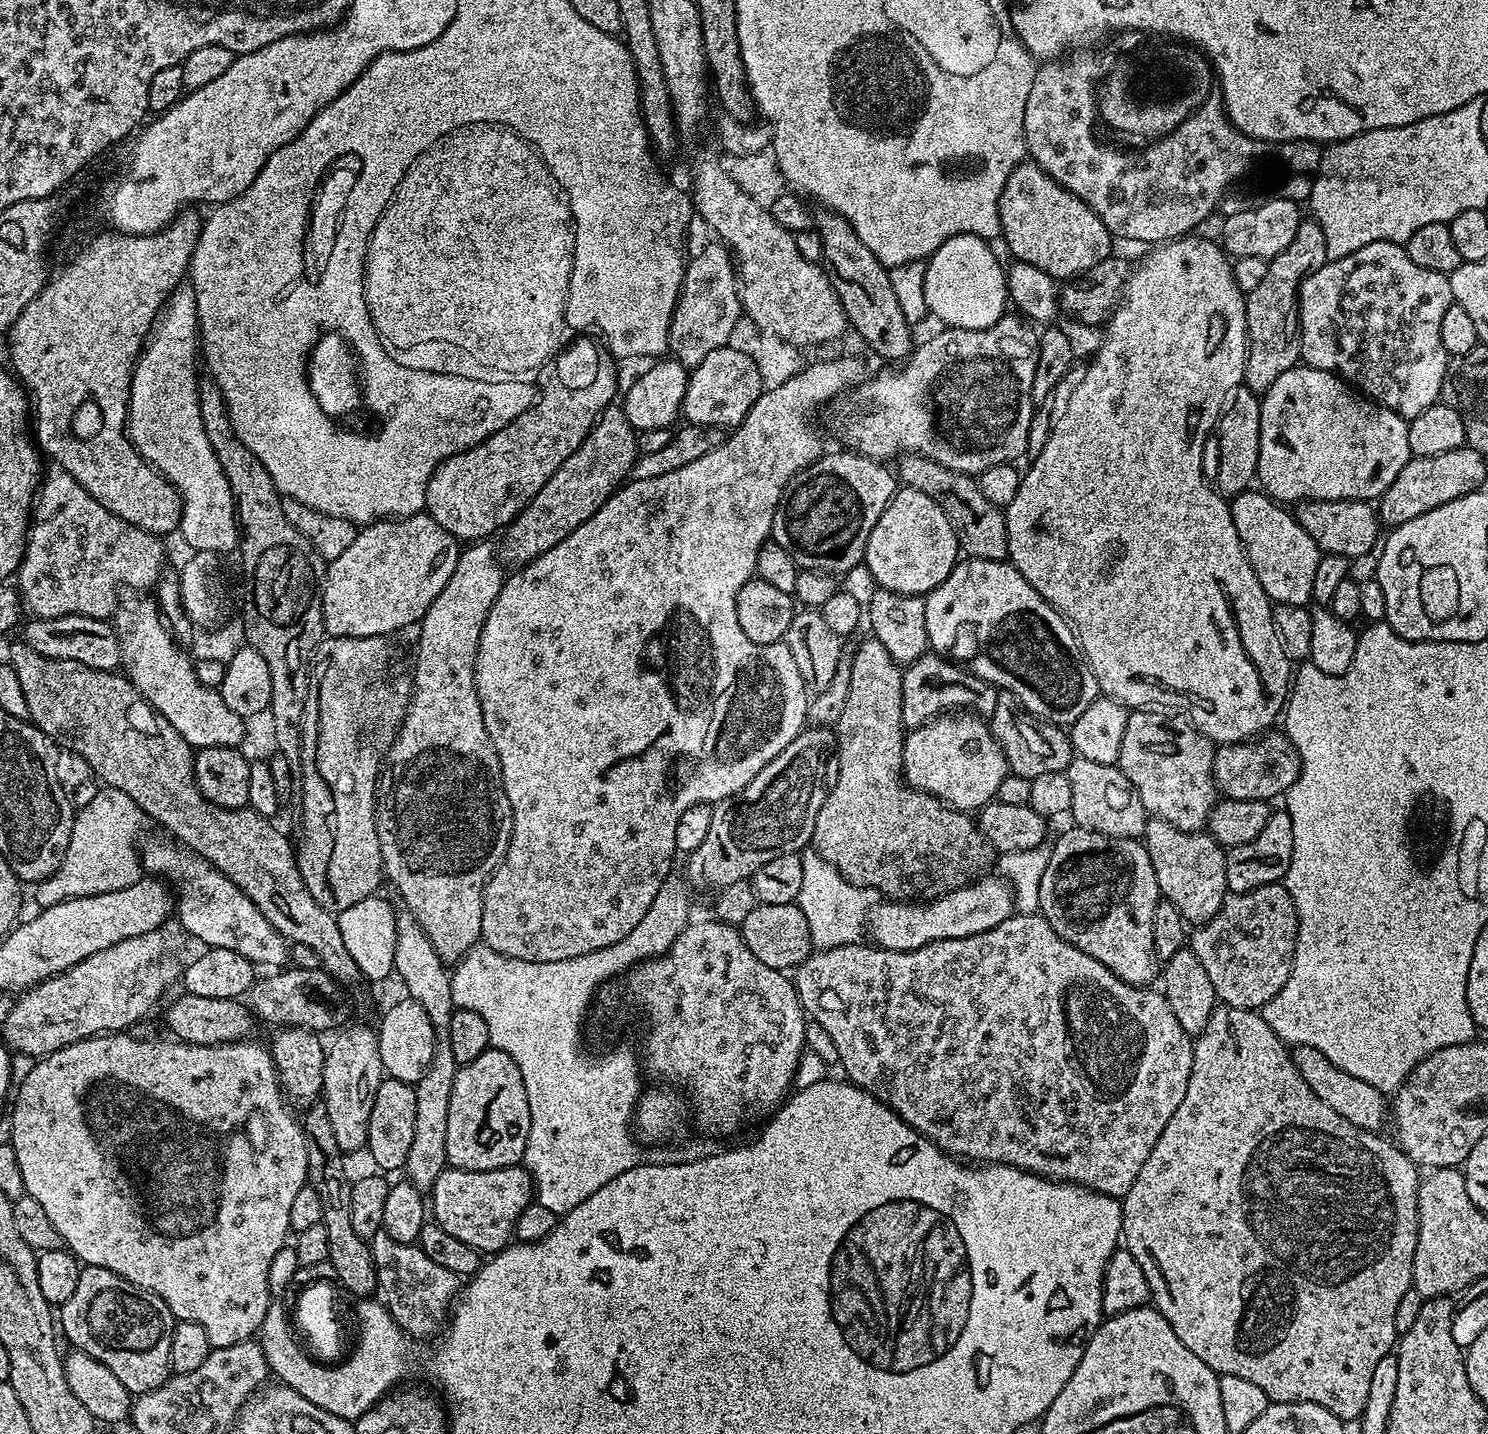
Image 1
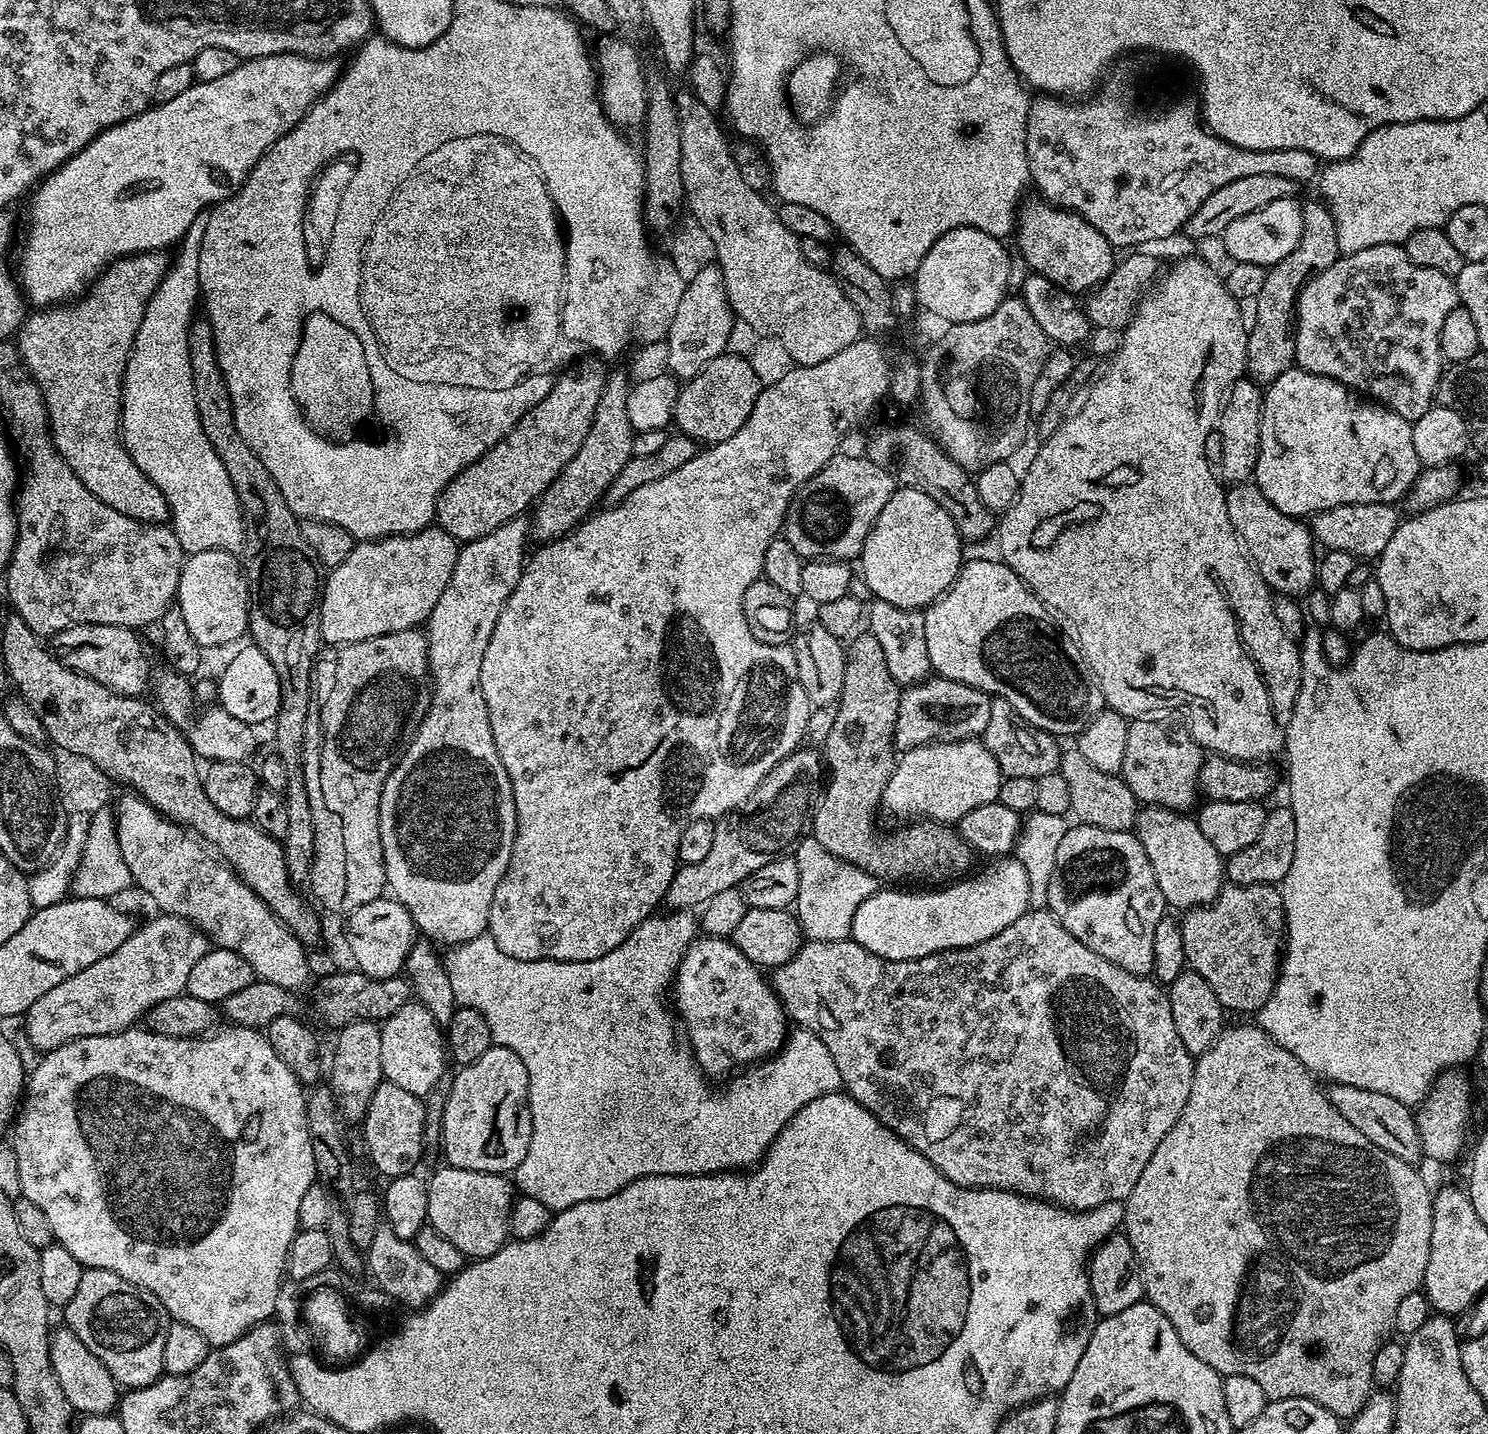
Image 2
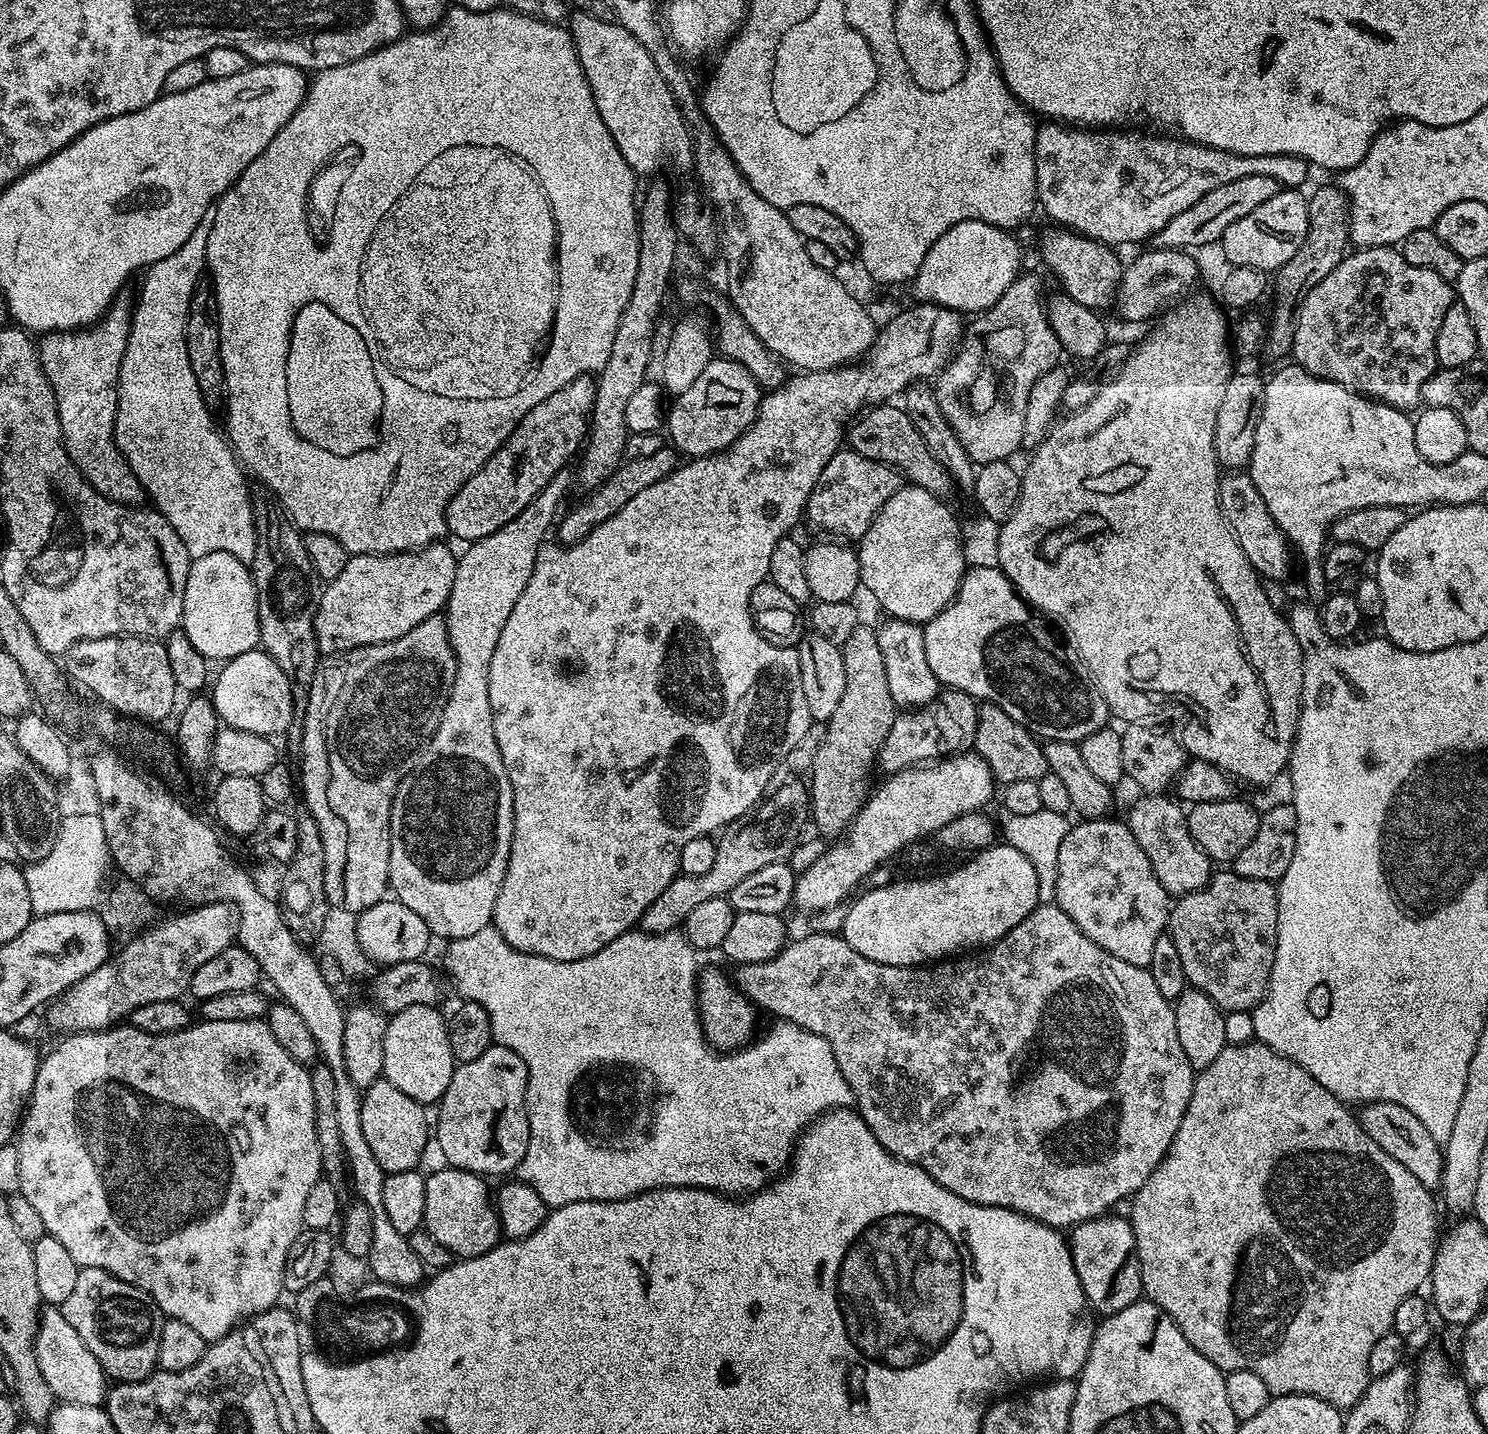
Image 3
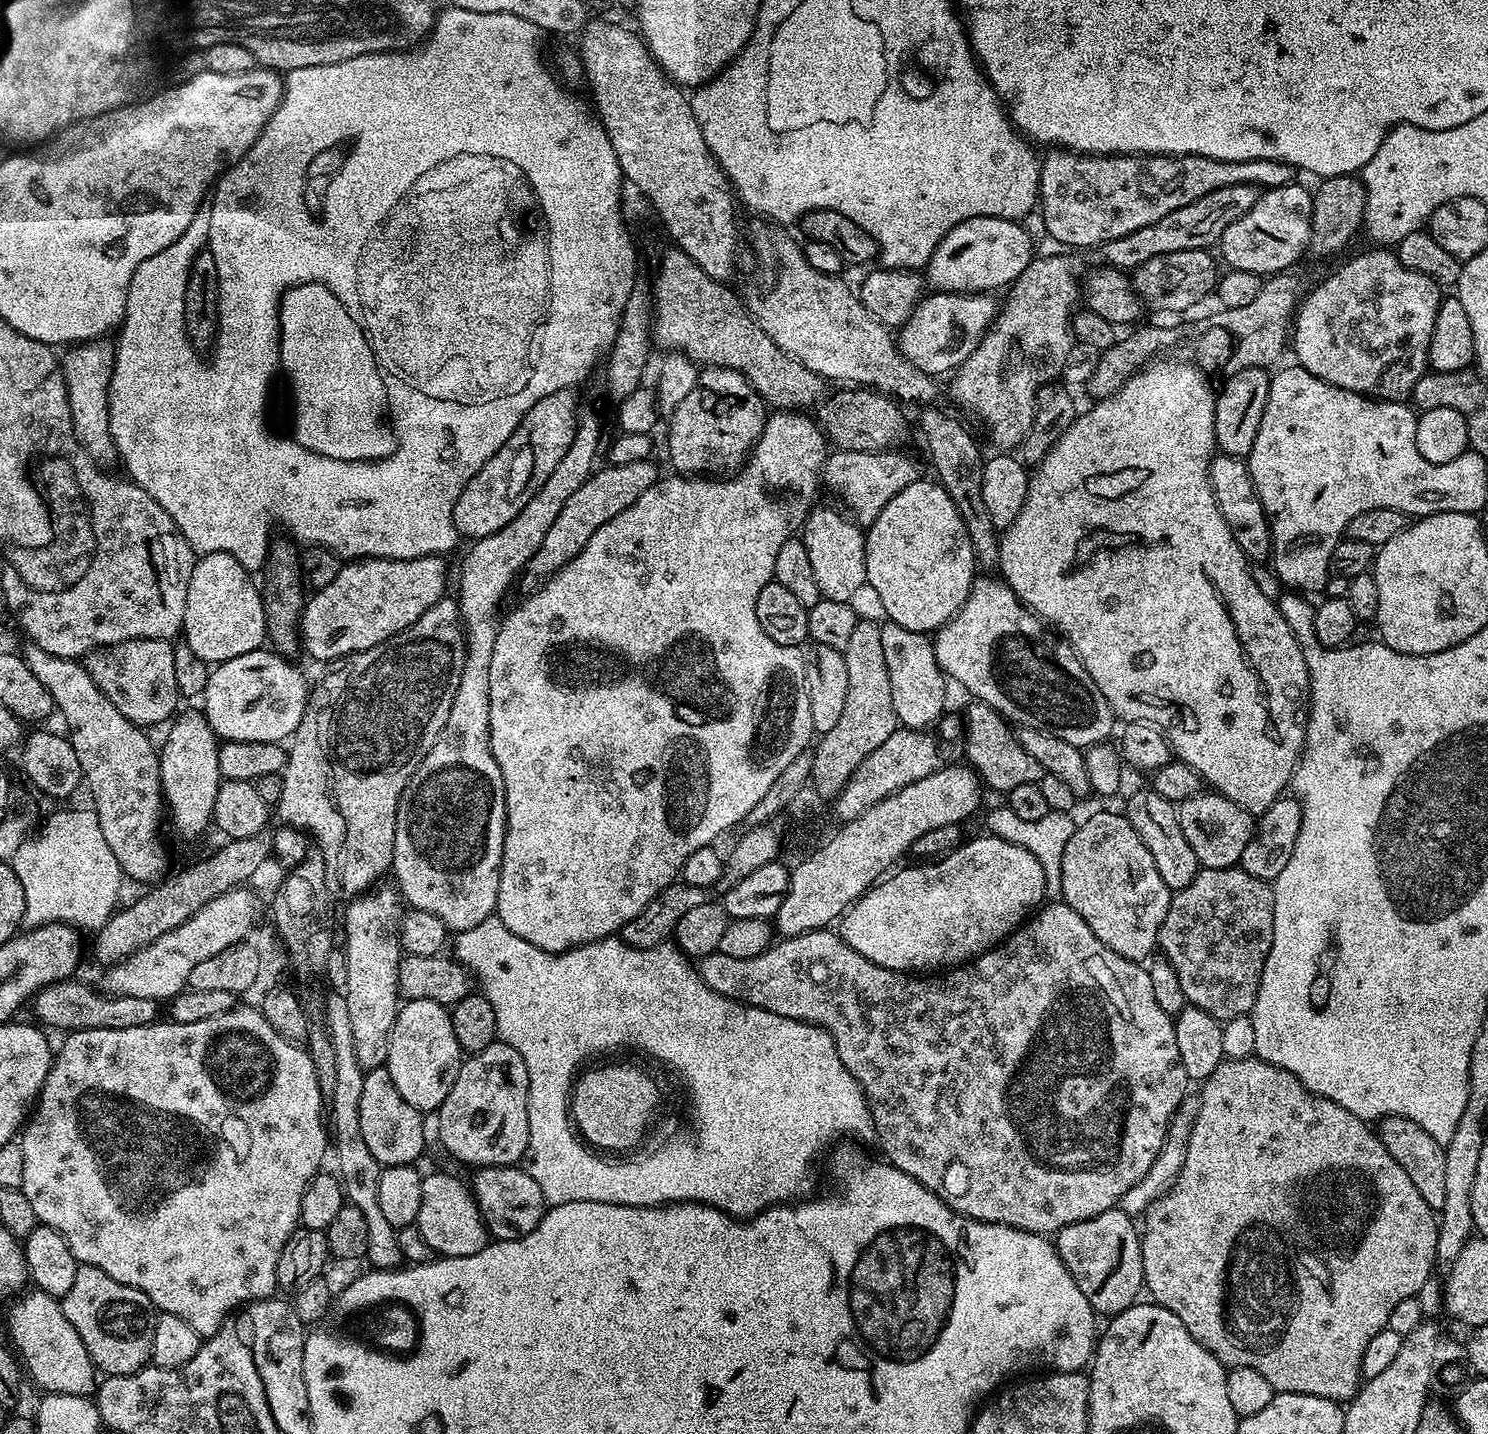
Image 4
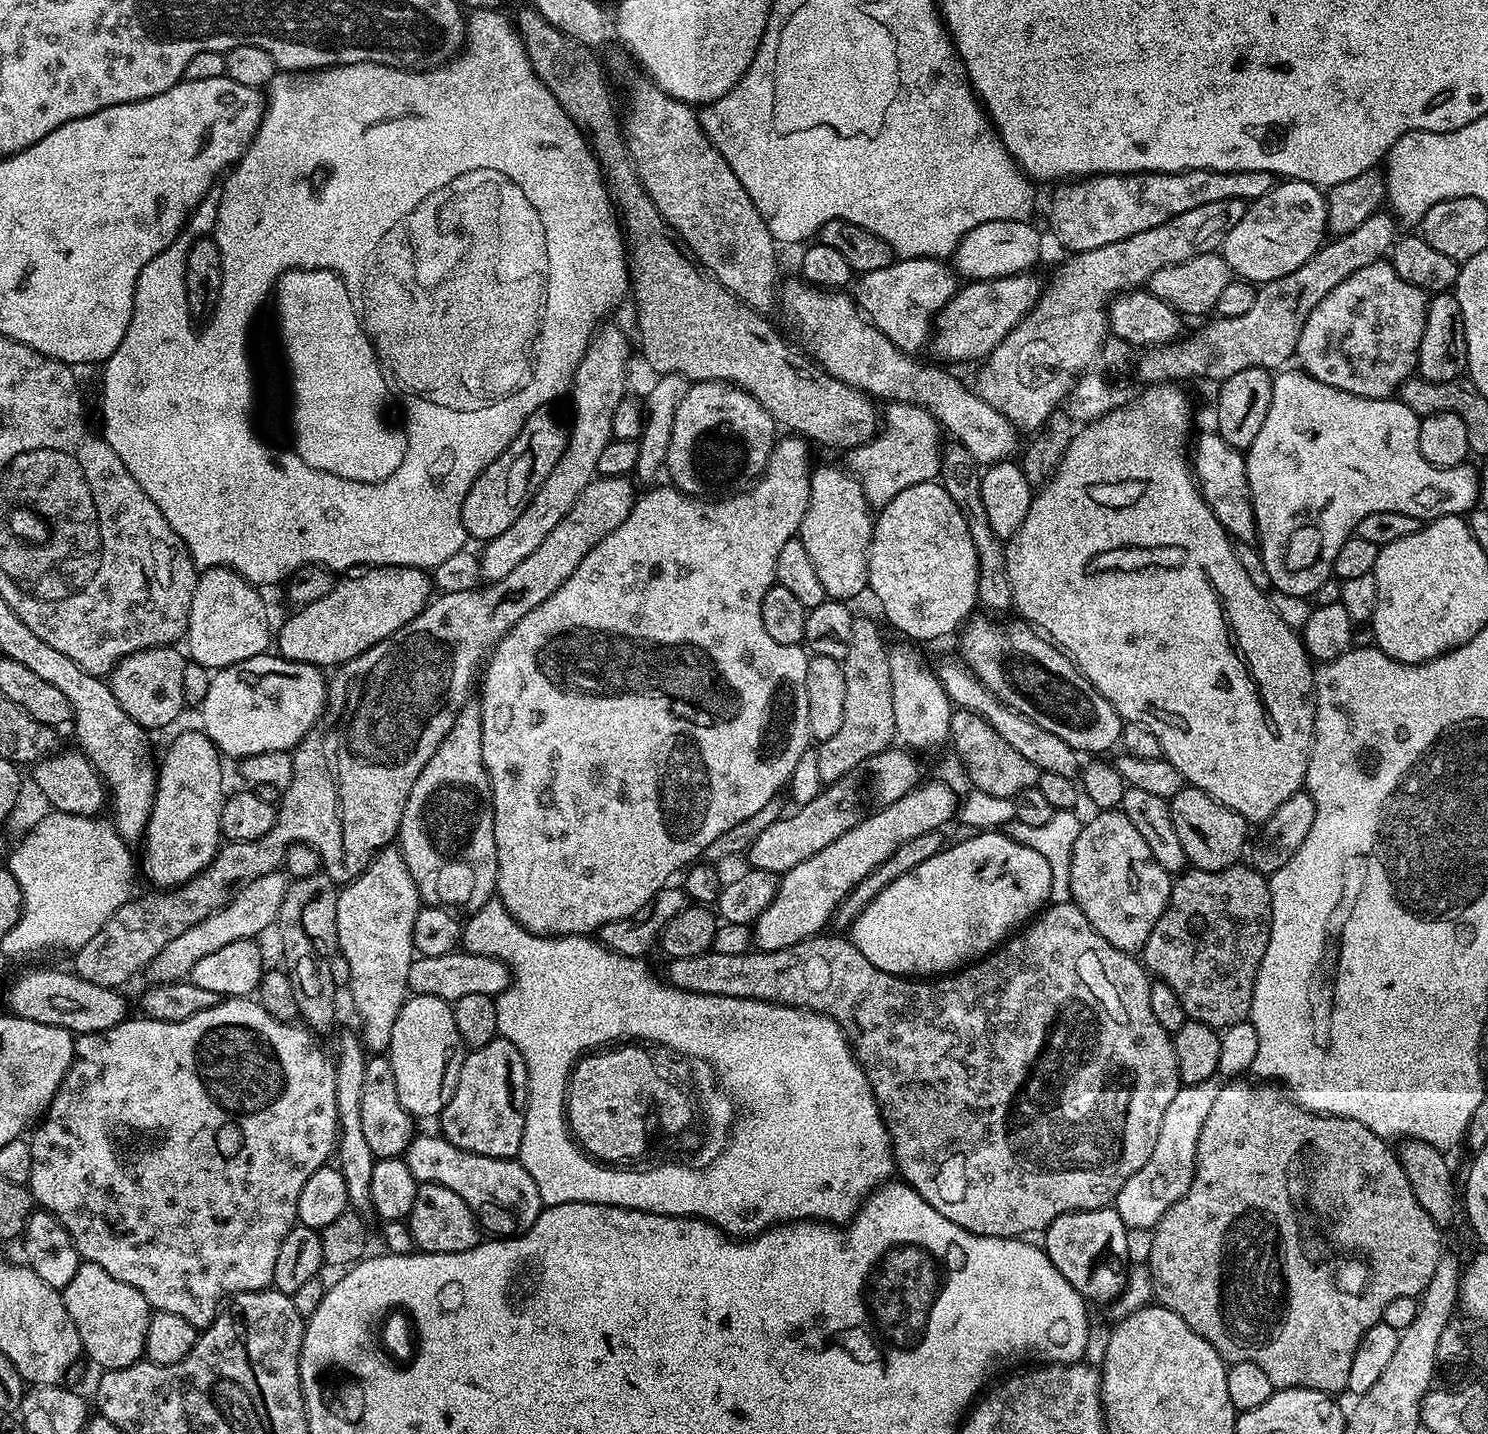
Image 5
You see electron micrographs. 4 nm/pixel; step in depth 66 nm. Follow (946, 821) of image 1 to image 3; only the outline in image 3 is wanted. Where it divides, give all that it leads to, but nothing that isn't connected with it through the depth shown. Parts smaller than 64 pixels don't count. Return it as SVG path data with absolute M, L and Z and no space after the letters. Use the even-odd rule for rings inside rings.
M861 622L840 649L842 666L846 666L846 691L842 694L842 702L838 702L838 710L834 710L831 720L827 721L826 738L822 746L818 746L818 754L814 754L810 773L810 820L814 828L816 824L817 830L821 832L817 833L824 838L843 837L852 820L860 813L873 787L872 768L874 770L877 767L879 750L898 715L897 704L890 696L886 665L876 631L875 627L867 628L867 623Z

